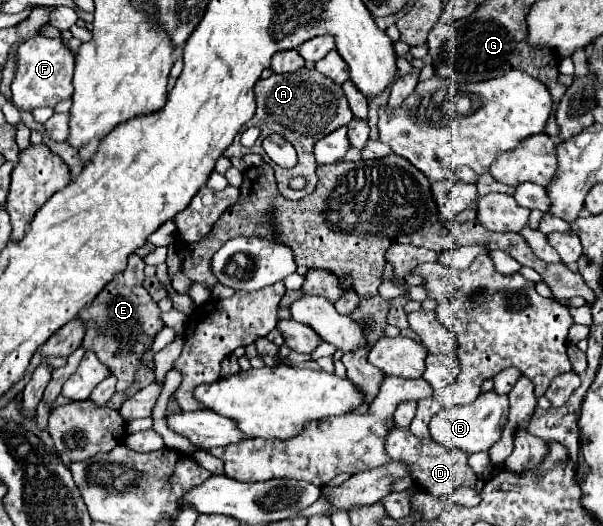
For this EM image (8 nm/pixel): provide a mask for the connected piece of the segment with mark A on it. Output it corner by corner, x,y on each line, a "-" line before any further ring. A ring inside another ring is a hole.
298,70
294,74
272,74
270,78
266,80
258,80
256,86
254,86
254,96
256,96
256,114
254,118
244,124
242,132
250,126
258,126
262,130
258,142
248,150
240,144
240,138
234,140
226,150
224,150
224,156
226,158
232,158
232,156
238,156
242,158
244,154
248,152
254,152
254,154
260,154
264,158
264,162
272,166
274,170
274,176
276,176
276,186
278,186
278,192
288,198
288,200
300,200
308,194
314,192
316,184
318,184
318,176
316,176
316,168
318,168
318,162
314,158
314,144
318,140
322,140
326,134
330,134
332,130
338,130
340,126
346,126
350,120
352,120
352,112
348,108
348,102
346,102
346,96
342,92
340,86
336,86
336,82
332,82
330,78
324,78
318,70
-
268,134
280,134
284,136
288,142
294,144
296,152
298,152
298,164
292,168
292,170
284,170
280,166
274,166
274,162
270,158
266,158
264,150
262,150
262,140
268,136
-
294,176
304,176
308,180
308,186
304,190
292,190
288,186
288,180
294,178

